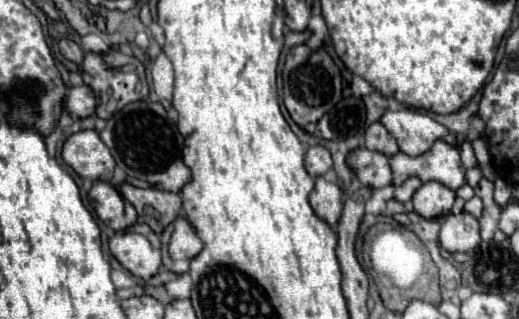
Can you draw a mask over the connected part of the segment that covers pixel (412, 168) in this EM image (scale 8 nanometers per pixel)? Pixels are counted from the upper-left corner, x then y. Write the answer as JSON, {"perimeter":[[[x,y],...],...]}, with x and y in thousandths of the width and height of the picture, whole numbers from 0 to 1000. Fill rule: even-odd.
{"perimeter":[[[842,439],[827,476],[803,495],[788,495],[784,483],[765,476],[750,508],[757,527],[761,583],[792,552],[803,552],[811,571],[838,564],[873,596],[896,577],[896,520],[888,508],[888,483],[857,439]]]}

